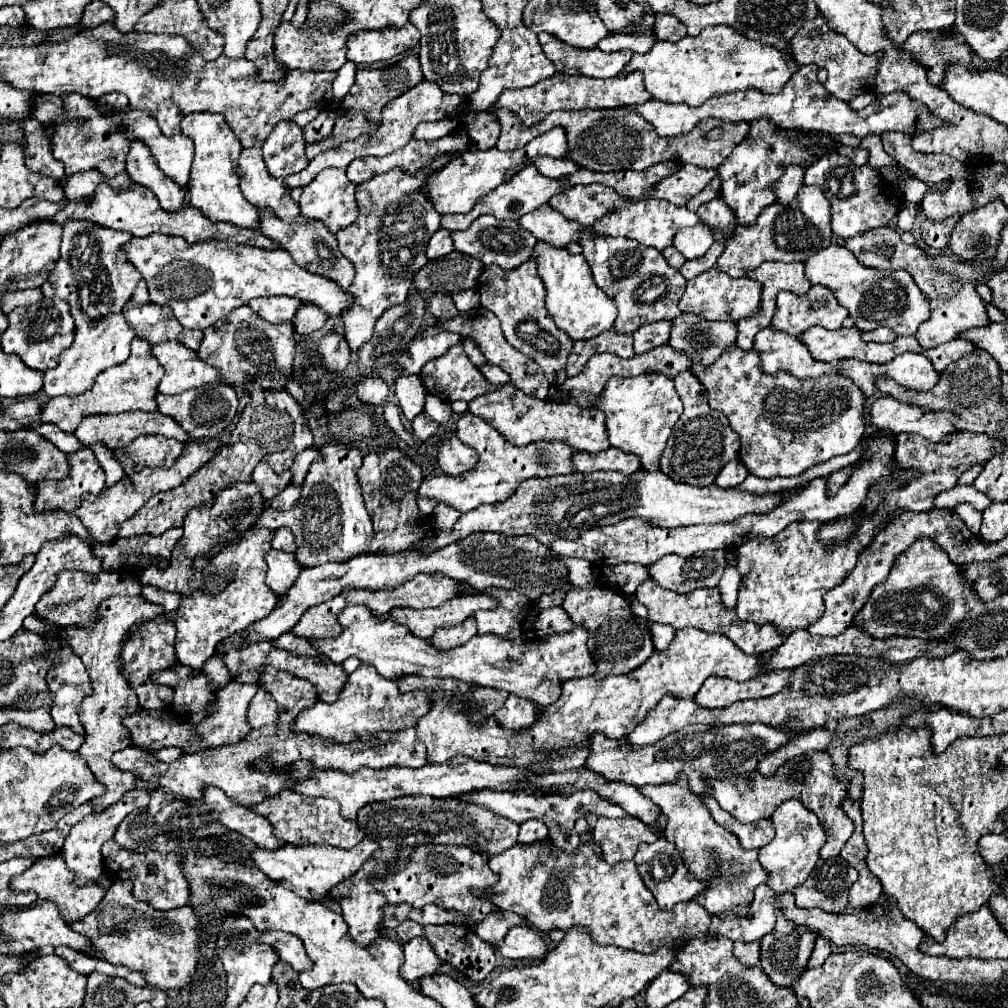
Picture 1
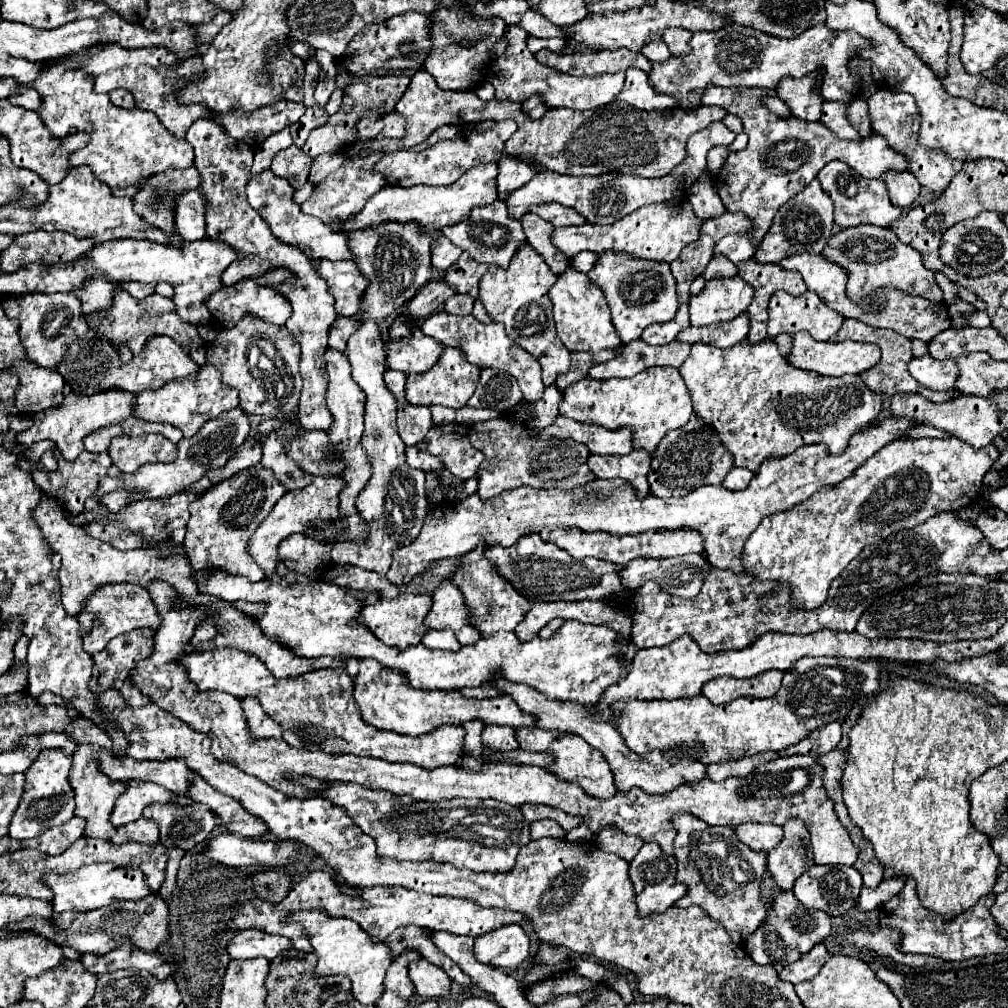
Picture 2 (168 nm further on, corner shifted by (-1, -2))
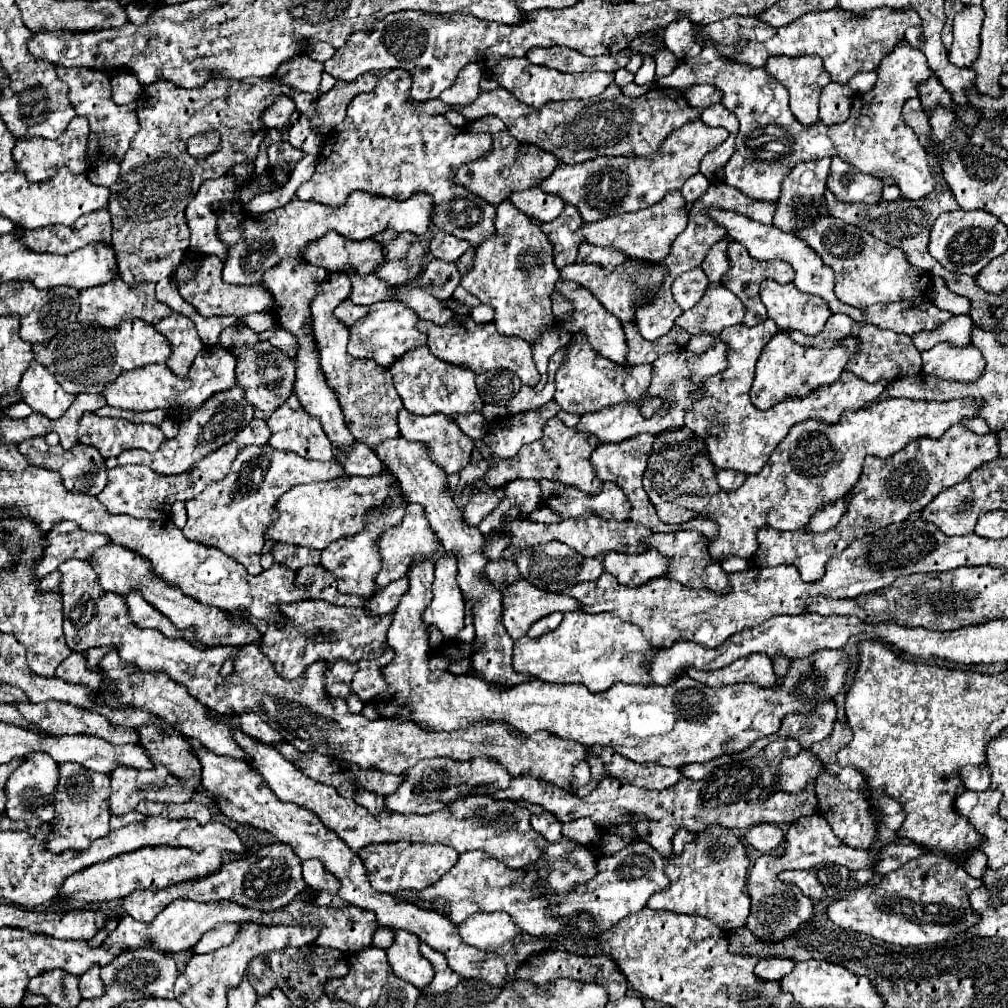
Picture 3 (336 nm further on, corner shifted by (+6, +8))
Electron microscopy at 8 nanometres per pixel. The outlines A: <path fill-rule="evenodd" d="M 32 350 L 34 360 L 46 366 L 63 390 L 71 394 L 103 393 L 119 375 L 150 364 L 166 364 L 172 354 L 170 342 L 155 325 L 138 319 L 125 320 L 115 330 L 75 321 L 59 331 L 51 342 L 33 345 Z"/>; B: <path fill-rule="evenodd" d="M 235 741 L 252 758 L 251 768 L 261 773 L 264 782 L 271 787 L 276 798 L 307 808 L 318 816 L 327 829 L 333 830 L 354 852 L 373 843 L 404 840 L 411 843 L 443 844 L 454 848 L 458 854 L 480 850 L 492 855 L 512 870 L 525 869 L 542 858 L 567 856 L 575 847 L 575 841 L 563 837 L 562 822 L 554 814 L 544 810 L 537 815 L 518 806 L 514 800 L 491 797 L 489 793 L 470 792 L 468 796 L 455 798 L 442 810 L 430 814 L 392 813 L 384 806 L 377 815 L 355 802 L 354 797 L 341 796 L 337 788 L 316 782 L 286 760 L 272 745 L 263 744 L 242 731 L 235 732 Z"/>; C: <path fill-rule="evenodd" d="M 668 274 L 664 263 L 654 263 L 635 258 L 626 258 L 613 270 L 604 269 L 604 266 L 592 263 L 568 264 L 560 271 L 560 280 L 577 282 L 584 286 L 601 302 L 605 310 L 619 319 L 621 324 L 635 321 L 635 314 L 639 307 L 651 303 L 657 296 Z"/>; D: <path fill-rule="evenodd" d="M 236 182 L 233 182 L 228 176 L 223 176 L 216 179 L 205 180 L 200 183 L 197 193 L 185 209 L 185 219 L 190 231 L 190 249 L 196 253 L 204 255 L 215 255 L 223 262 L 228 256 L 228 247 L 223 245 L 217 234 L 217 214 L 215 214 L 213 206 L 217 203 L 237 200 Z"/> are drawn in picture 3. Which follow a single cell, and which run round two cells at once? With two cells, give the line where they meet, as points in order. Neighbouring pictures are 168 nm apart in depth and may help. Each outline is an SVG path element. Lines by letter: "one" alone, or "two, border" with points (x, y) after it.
A: one
B: two, border (532, 816), (529, 819), (530, 825), (548, 841), (556, 842), (564, 837)
C: one
D: one

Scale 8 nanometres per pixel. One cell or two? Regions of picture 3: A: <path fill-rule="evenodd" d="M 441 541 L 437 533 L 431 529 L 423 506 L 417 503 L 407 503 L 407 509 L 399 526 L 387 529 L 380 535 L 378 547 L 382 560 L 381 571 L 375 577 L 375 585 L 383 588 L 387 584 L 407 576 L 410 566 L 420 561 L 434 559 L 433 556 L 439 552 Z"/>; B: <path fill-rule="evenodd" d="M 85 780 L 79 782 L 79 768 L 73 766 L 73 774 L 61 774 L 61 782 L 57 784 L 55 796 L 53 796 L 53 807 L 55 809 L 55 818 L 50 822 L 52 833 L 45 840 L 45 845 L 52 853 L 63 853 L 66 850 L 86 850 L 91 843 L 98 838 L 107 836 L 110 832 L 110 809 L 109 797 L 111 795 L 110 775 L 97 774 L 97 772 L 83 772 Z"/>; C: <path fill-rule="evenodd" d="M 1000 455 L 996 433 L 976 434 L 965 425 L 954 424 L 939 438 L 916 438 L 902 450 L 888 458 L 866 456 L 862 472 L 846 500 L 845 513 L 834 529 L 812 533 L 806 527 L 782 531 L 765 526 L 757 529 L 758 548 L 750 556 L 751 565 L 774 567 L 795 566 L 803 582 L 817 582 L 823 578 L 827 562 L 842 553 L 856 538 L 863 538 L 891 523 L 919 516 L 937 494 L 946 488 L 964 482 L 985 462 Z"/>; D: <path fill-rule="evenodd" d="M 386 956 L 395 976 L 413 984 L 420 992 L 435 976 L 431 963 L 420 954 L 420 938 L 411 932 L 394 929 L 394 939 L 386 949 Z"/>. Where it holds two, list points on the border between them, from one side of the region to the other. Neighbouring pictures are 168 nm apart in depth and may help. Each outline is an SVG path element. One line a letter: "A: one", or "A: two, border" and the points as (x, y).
A: one
B: one
C: one
D: one

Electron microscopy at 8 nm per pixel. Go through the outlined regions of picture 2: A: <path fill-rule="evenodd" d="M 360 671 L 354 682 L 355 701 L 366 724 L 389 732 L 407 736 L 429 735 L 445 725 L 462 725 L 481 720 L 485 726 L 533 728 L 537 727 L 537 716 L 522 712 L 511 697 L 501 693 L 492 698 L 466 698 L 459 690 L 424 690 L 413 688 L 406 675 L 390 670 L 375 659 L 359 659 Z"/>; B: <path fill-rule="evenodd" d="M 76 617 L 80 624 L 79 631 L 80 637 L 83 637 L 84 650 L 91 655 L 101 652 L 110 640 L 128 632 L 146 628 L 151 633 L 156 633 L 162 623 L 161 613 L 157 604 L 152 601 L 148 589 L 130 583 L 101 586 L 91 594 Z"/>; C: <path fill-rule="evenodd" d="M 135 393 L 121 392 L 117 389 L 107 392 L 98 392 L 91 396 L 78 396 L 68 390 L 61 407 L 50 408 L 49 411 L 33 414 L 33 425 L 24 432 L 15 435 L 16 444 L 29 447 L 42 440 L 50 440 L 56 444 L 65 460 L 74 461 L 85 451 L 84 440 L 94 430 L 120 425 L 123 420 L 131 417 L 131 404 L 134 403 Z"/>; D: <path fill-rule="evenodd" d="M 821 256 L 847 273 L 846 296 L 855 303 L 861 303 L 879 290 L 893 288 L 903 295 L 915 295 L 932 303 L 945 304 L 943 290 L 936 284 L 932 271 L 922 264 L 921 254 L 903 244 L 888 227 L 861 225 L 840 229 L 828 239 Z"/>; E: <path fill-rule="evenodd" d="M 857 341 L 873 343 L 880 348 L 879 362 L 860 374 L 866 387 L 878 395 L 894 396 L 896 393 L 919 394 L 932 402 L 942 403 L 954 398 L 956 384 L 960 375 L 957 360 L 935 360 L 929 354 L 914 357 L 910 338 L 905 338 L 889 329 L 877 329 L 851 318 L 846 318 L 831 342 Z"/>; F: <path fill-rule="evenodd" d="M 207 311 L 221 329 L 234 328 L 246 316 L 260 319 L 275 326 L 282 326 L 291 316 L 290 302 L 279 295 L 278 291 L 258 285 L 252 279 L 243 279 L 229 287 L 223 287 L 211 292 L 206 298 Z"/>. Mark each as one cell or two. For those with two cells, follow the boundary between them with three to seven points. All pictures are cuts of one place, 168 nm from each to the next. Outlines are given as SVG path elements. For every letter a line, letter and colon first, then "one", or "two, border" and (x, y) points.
A: one
B: two, border (81, 613), (90, 611), (94, 615), (92, 628), (83, 637)
C: one
D: one
E: two, border (914, 357), (907, 364), (907, 370), (922, 385), (936, 390), (955, 391)
F: one

